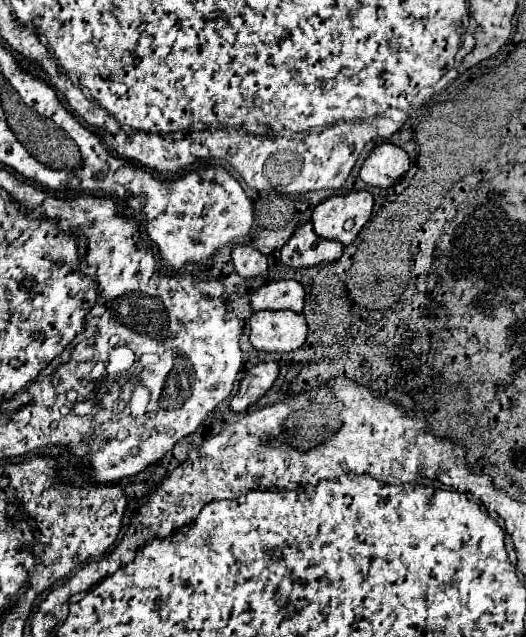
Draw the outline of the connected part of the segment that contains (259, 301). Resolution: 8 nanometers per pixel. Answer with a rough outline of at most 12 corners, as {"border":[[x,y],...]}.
{"border":[[280,279],[258,287],[252,311],[304,309],[302,283]]}

